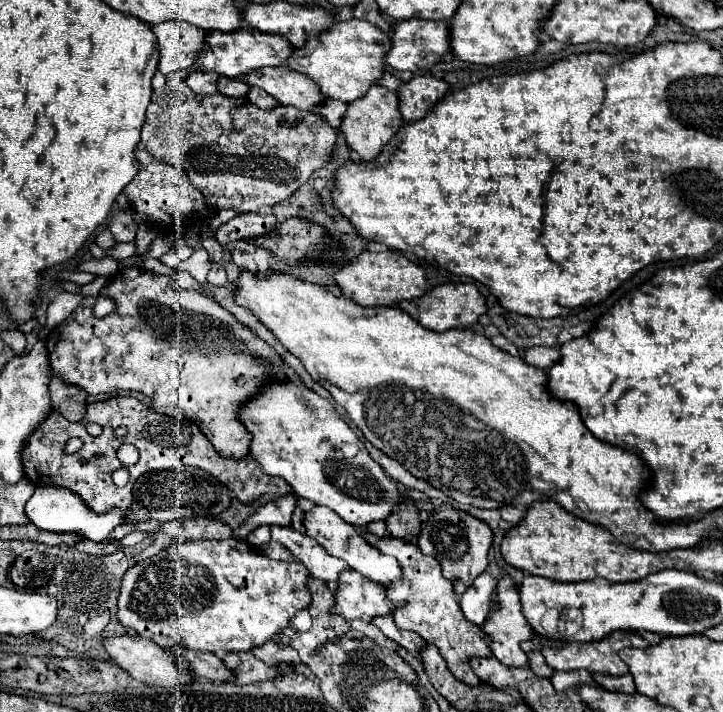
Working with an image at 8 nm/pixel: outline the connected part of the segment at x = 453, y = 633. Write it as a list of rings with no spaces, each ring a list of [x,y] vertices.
[[[362,531],[362,535],[370,545],[380,549],[384,555],[396,557],[404,571],[402,581],[396,581],[394,585],[386,587],[390,593],[390,599],[396,605],[400,605],[398,613],[394,613],[396,625],[400,629],[410,629],[410,631],[418,633],[420,637],[424,637],[426,643],[438,647],[444,661],[448,663],[448,669],[454,673],[454,677],[458,681],[462,681],[470,687],[480,685],[480,679],[474,675],[474,671],[470,667],[470,659],[472,657],[492,657],[490,637],[486,637],[486,633],[478,625],[466,621],[466,617],[460,611],[460,605],[458,605],[458,599],[456,599],[456,593],[454,593],[450,581],[442,577],[438,561],[434,557],[422,555],[422,551],[418,549],[416,543],[398,541],[392,537],[378,539],[376,535],[368,535],[364,531]]]

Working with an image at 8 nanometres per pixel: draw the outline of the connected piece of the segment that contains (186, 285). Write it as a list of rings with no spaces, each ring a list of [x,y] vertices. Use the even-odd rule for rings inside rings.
[[[176,271],[170,279],[176,289],[200,289],[200,283],[188,271]]]

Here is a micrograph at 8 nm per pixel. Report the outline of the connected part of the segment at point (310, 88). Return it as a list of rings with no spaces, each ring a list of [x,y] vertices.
[[[260,67],[252,73],[242,75],[242,81],[250,87],[260,87],[282,105],[292,105],[300,111],[310,111],[314,105],[324,101],[318,93],[318,85],[310,83],[306,75],[292,71],[290,67]]]

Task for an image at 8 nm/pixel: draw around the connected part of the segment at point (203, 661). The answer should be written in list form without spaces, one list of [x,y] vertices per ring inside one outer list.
[[[174,649],[178,661],[186,661],[190,665],[190,671],[194,673],[194,677],[204,677],[210,681],[232,681],[234,673],[226,667],[226,663],[216,657],[214,653],[198,653],[192,649]]]

